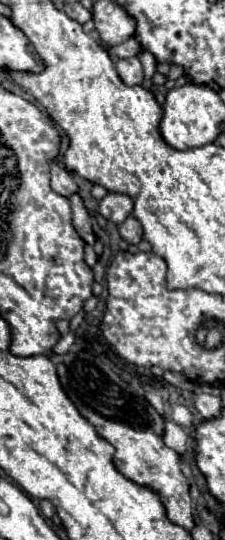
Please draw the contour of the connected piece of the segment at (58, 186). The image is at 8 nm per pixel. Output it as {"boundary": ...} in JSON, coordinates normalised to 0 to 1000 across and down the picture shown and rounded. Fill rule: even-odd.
{"boundary":[[[258,304],[222,307],[222,326],[231,326],[231,352],[249,359],[276,359],[284,367],[311,367],[320,359],[347,359],[347,341],[311,326],[311,319]]]}

